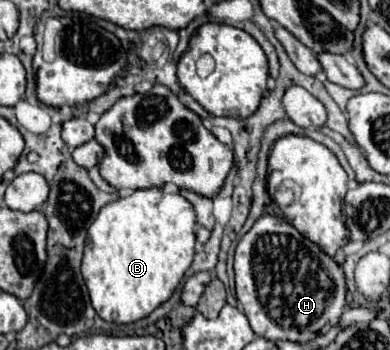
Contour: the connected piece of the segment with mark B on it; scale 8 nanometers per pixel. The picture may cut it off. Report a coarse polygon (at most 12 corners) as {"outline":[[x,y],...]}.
{"outline":[[166,186],[104,204],[82,276],[128,324],[192,264],[194,208]]}

